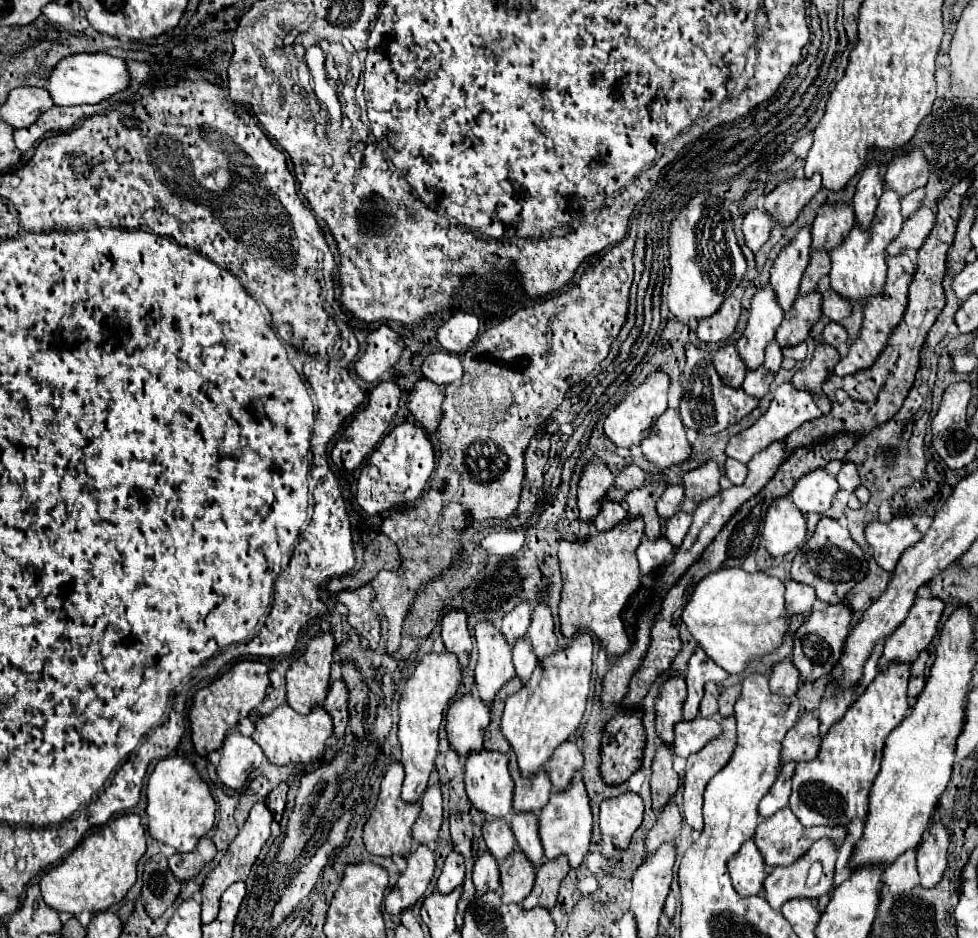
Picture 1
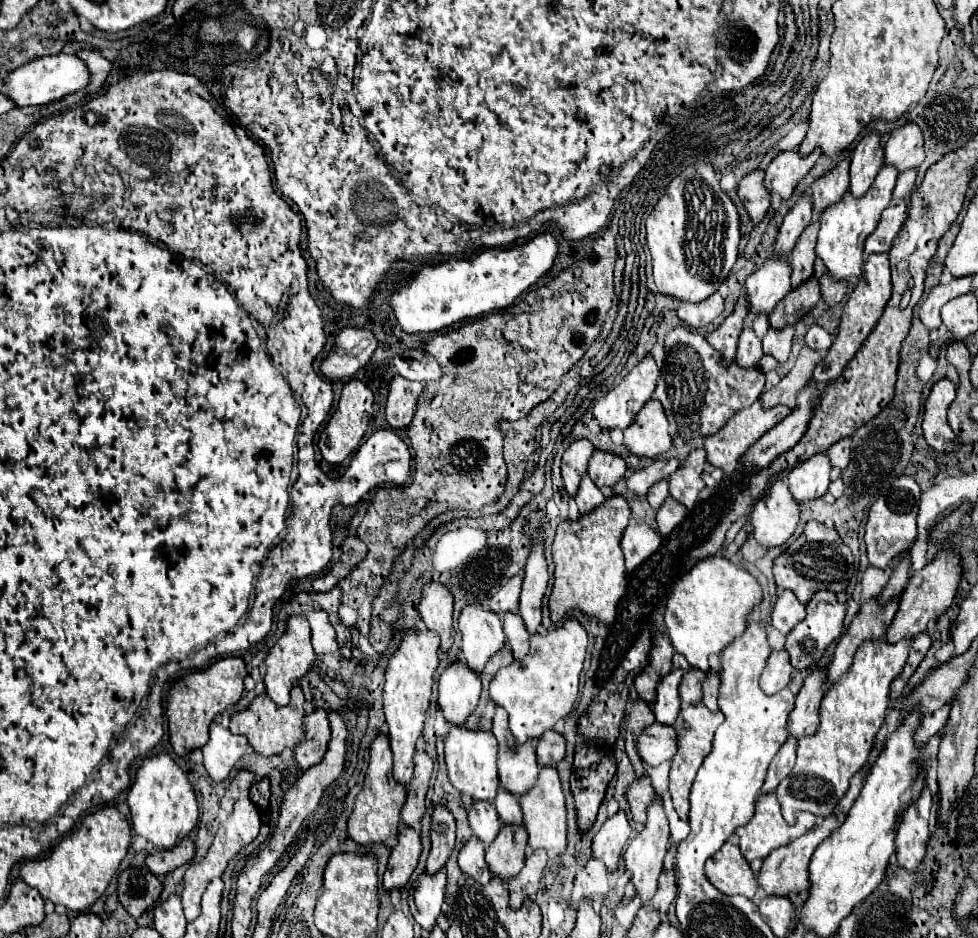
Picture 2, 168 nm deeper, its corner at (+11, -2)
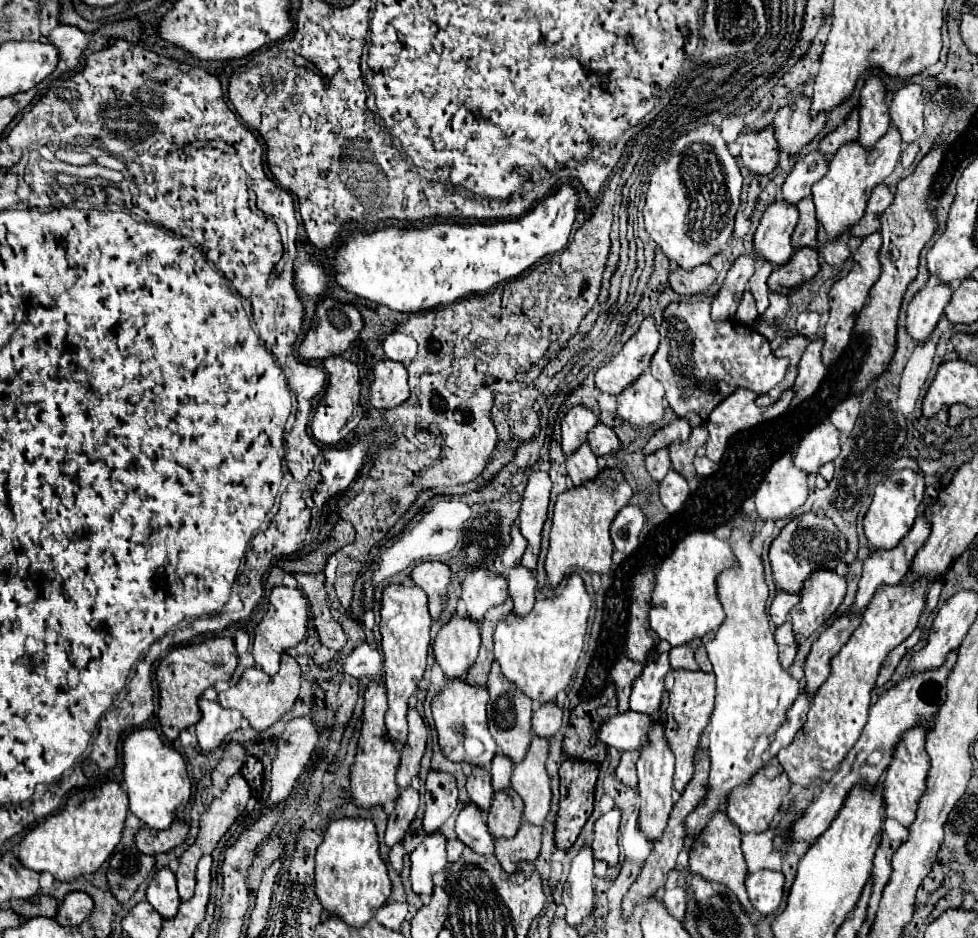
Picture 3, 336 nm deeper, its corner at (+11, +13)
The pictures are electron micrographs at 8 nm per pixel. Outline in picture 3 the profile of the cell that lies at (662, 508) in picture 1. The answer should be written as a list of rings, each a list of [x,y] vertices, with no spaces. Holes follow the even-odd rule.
[[[660,449],[658,453],[646,457],[646,471],[650,473],[650,477],[660,483],[666,473],[670,471],[670,457],[668,457],[668,449]]]

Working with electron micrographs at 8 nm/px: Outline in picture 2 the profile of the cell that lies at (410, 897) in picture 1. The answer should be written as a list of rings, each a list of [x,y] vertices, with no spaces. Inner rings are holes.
[[[402,826],[398,832],[398,844],[392,848],[392,854],[388,858],[388,868],[384,872],[384,888],[402,888],[410,874],[414,872],[418,858],[420,858],[422,846],[420,846],[420,834],[414,828]]]

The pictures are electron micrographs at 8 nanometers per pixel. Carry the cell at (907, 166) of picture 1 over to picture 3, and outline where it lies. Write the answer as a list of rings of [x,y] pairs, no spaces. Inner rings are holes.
[[[906,85],[894,93],[890,105],[890,117],[896,129],[902,135],[904,143],[916,141],[924,133],[924,119],[922,119],[922,87],[920,85]]]

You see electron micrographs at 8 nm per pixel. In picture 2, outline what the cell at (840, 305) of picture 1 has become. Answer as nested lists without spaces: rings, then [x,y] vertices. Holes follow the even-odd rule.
[[[816,258],[814,262],[814,276],[820,282],[820,290],[822,290],[822,298],[826,300],[828,306],[836,306],[844,294],[846,294],[846,280],[830,280],[830,274],[826,272],[826,266],[822,264],[820,258]]]

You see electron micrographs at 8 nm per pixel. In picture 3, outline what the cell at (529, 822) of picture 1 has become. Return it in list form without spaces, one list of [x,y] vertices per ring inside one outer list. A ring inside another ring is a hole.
[[[498,753],[492,761],[490,773],[492,773],[492,787],[494,791],[506,791],[510,787],[510,777],[512,777],[512,761],[506,761],[506,757],[502,757],[502,753]]]

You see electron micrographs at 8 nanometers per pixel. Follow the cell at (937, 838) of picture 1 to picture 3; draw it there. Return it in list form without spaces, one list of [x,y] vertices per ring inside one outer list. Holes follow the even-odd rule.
[[[914,729],[906,743],[898,745],[898,753],[894,753],[894,761],[886,769],[884,777],[884,801],[886,801],[886,817],[900,821],[904,827],[910,827],[916,819],[918,801],[926,791],[926,777],[930,769],[930,757],[926,753],[926,731],[928,729]]]

